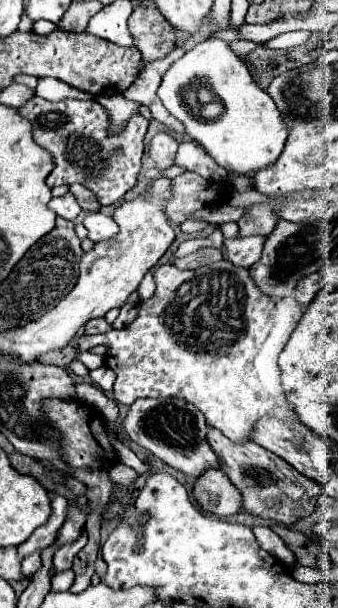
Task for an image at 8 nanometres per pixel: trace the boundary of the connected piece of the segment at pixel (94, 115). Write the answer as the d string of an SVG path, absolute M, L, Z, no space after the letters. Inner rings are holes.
M33 96L23 108L19 108L19 114L33 124L33 140L53 156L55 166L47 176L49 188L79 182L97 196L101 206L111 206L135 186L145 148L143 140L149 124L143 114L133 114L119 134L109 132L109 110L95 100L65 98L59 102L49 102L45 98ZM115 148L123 148L119 158L113 156Z

